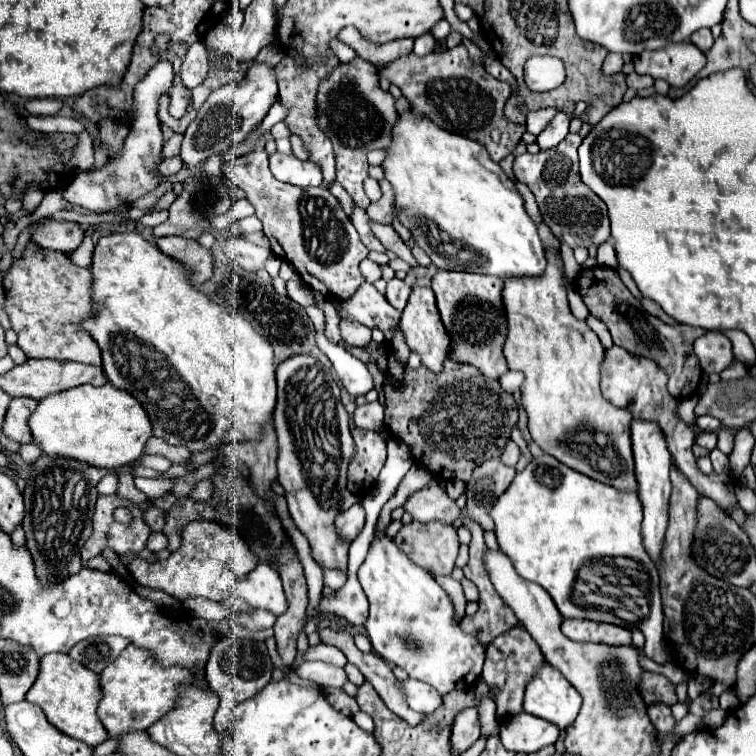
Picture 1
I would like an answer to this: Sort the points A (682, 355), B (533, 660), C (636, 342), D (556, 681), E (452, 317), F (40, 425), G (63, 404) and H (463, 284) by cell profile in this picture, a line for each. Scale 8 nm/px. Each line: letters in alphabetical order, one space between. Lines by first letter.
A C
B
D
E H
F G

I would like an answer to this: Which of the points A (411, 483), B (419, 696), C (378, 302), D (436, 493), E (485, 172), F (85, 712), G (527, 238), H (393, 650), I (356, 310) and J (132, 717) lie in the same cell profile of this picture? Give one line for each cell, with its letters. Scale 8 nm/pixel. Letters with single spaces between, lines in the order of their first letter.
A
B
C I
D
E G
F
H
J

